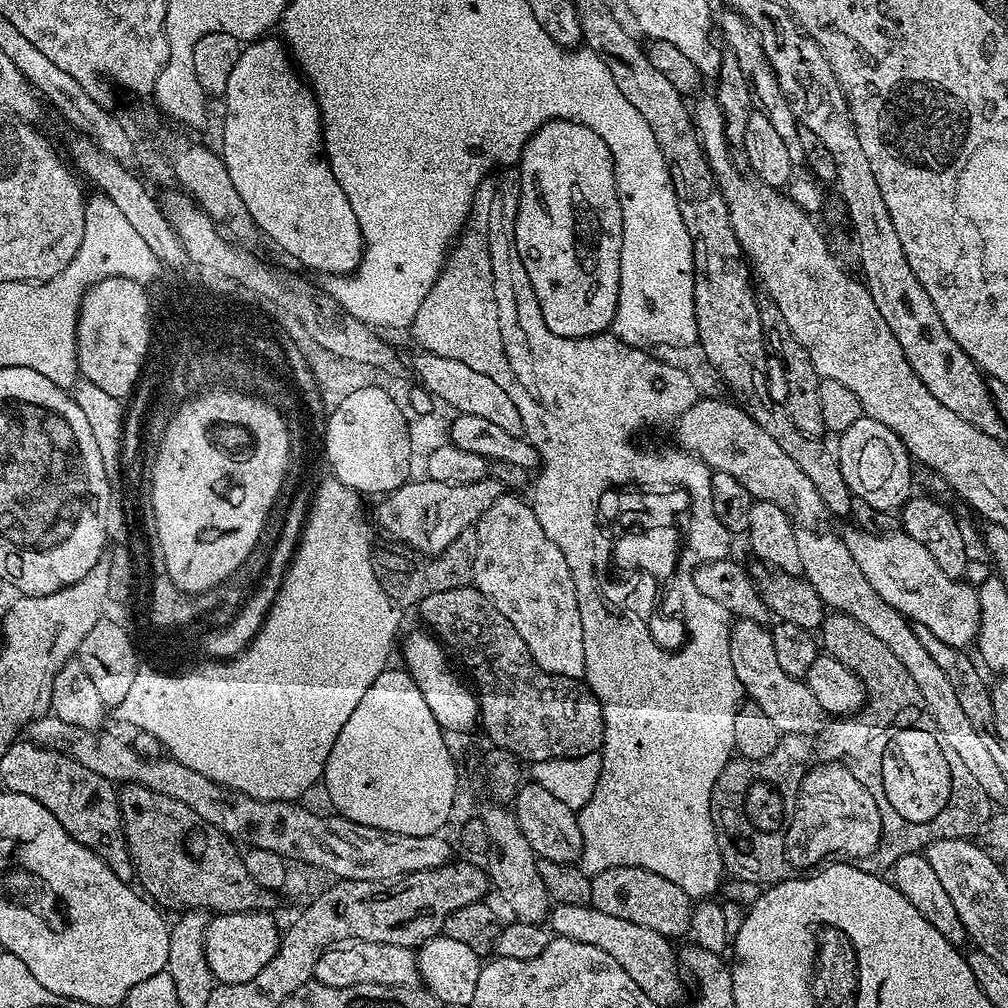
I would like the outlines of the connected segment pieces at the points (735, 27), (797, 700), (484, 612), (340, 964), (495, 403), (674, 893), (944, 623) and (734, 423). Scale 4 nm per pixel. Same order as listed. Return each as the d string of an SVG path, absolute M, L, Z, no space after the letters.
M724 10L721 13L721 16L720 13L718 16L719 35L722 40L722 35L724 35L723 43L726 45L727 51L732 52L734 58L738 60L738 67L742 70L752 91L755 107L763 112L766 118L770 118L770 123L774 125L774 131L782 137L782 142L786 142L786 150L790 150L792 161L803 161L804 151L798 142L798 124L790 110L790 102L786 102L786 94L782 94L782 86L778 86L778 78L774 78L774 70L766 58L766 50L762 50L762 42L758 42L758 34L754 34L752 27L737 12Z
M737 619L731 625L729 638L730 659L741 682L743 695L751 703L762 706L766 718L770 718L781 733L811 731L820 726L820 718L824 714L822 706L816 706L814 694L810 694L807 683L801 677L786 674L786 670L778 666L778 657L774 655L774 638L765 625Z
M474 586L442 590L422 598L418 611L429 624L431 635L453 653L456 651L468 667L480 705L479 723L482 728L484 724L484 732L495 747L505 748L519 761L532 764L603 749L602 706L587 683L568 676L551 676L538 667L522 634L514 630L510 618L486 594Z
M365 940L351 941L325 951L315 966L315 979L339 989L354 985L415 987L420 980L418 960L413 949Z
M417 351L417 356L410 360L410 368L416 371L416 376L422 387L432 398L440 404L449 404L456 408L457 413L468 413L486 418L487 421L499 425L500 429L506 430L510 435L523 437L526 429L524 419L510 394L489 378L487 374L478 374L478 370L470 370L466 362L458 362L458 358L442 358L442 354L433 352Z
M622 866L591 877L591 882L591 907L602 910L602 914L626 918L626 922L658 930L658 934L669 938L687 937L692 931L693 897L687 896L682 886L674 886L674 882L662 878L662 874L654 874L650 870L634 866Z
M849 526L842 532L846 542L846 550L854 554L854 562L858 562L858 570L866 574L866 582L882 594L894 610L907 616L912 624L921 624L934 634L934 638L942 638L946 646L964 650L968 643L975 641L980 635L980 593L975 587L963 584L963 579L945 574L934 562L930 550L922 546L922 542L914 542L903 532L897 530L890 534L870 534L861 528Z
M697 398L694 406L675 421L675 443L707 464L712 472L725 471L742 482L753 501L774 502L797 521L800 519L801 525L819 525L819 520L826 516L826 509L814 482L802 474L802 469L782 451L774 438L770 438L770 434L766 434L766 430L762 430L762 426L758 426L758 422L754 422L748 411L728 400Z

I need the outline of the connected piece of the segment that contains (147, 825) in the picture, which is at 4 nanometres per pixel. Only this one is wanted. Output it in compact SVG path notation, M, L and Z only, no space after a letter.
M137 784L123 785L123 787L119 789L118 795L120 797L120 817L124 823L126 842L130 850L132 865L136 867L135 879L137 881L140 880L141 885L139 884L139 887L142 889L143 895L151 900L153 904L164 910L173 908L176 914L183 914L193 910L203 910L209 914L219 914L221 912L251 912L256 909L276 910L276 907L279 906L281 893L260 887L258 882L250 876L249 871L246 870L246 862L244 861L241 849L236 849L235 846L237 847L237 845L233 843L229 836L224 832L219 832L210 822L206 822L206 818L194 814L194 810L190 810L190 806L186 806L186 802L178 802L178 798L170 798L166 794L158 794L158 790L150 790L146 786L138 786Z

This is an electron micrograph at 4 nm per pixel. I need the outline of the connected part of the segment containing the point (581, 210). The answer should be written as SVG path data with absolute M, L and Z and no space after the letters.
M551 120L526 142L518 171L520 209L516 215L514 238L518 258L522 258L522 266L526 266L546 326L562 338L597 336L599 332L609 331L618 310L624 221L610 146L606 146L594 130L578 122Z

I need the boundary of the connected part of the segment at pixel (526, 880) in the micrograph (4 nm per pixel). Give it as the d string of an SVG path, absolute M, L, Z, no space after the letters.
M489 803L479 809L478 816L486 824L489 835L486 871L491 887L508 903L517 921L543 925L550 916L550 899L538 872L537 854L530 842L526 842L526 834L522 834L522 826L518 826L515 811L503 803Z

